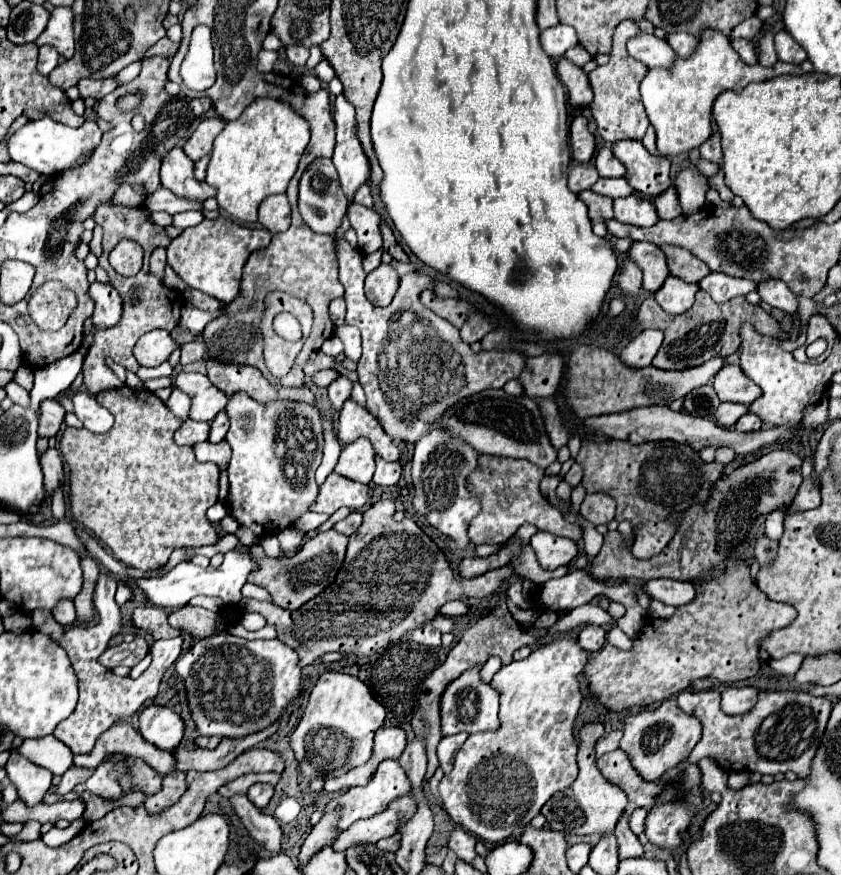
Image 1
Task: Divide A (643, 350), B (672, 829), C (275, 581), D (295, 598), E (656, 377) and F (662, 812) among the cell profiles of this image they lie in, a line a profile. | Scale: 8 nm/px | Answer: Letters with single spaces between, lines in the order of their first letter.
A
B F
C D
E

